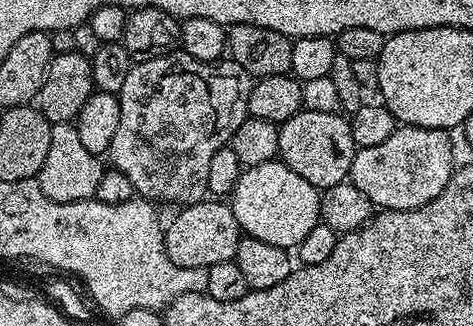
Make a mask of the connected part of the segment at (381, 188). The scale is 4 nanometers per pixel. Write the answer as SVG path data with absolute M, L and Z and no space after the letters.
M398 126L382 144L358 148L348 180L376 208L393 211L421 208L445 190L455 169L452 143L450 132L444 128Z

